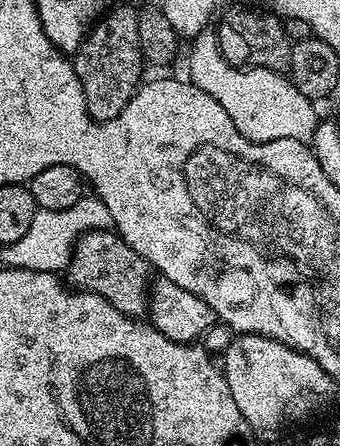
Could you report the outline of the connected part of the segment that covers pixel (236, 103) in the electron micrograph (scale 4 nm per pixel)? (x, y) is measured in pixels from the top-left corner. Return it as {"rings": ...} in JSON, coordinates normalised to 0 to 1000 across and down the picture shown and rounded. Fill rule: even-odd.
{"rings":[[[638,72],[588,74],[556,94],[556,101],[556,179],[665,247],[706,303],[718,303],[732,316],[809,316],[856,307],[874,316],[921,318],[941,256],[924,247],[926,229],[915,220],[874,213],[829,217],[829,206],[847,200],[847,191],[826,170],[791,173],[779,155],[703,150],[679,141],[653,126]]]}

